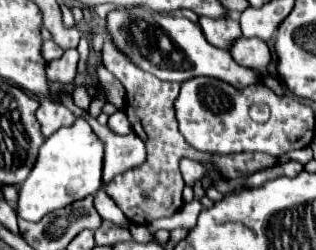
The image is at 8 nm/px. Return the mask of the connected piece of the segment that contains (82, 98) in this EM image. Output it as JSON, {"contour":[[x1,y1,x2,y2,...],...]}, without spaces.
{"contour":[[75,86,72,93,72,99,76,106,78,106,80,109,87,113,89,112,91,98,89,97,84,87]]}

